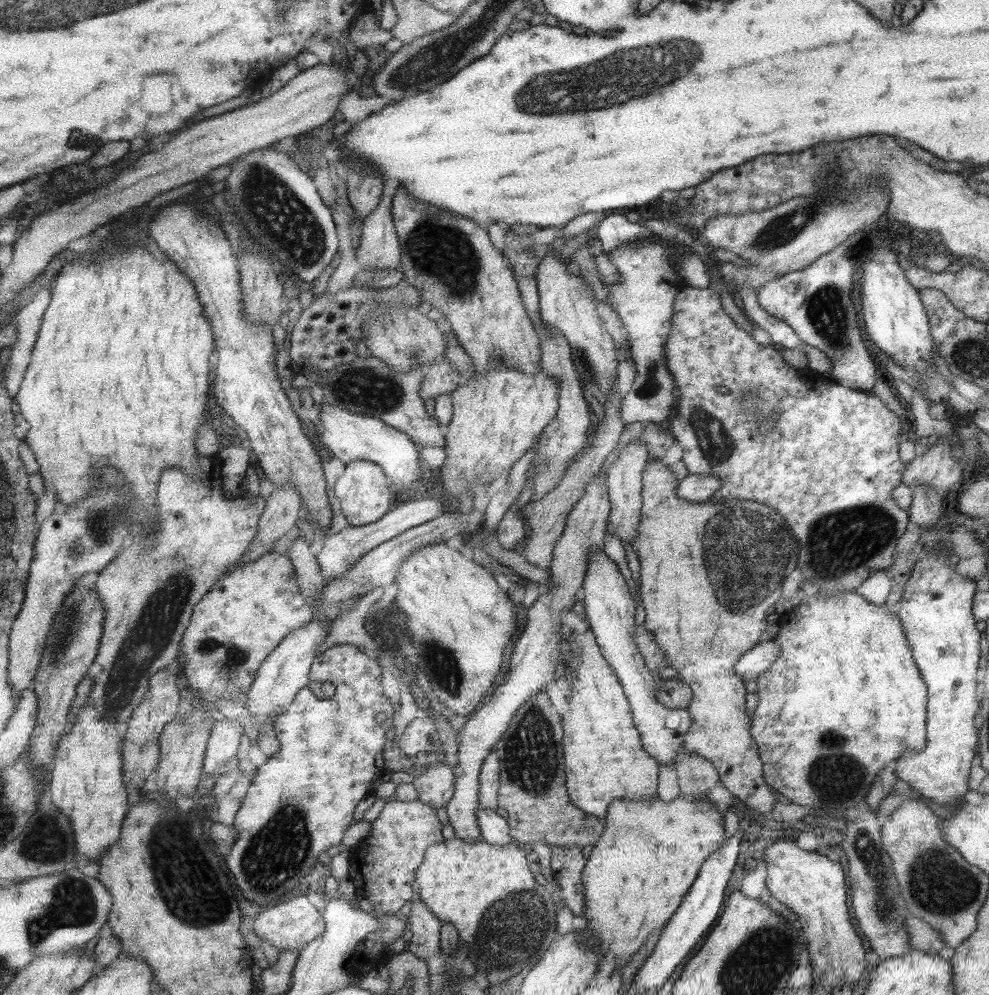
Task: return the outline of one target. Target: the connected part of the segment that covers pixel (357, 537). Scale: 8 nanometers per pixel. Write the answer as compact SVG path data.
M424 494L416 498L402 500L395 509L387 511L381 519L376 520L374 523L361 526L348 525L332 535L327 535L323 542L323 547L315 555L315 561L317 561L321 577L323 577L322 583L327 583L331 579L339 579L341 575L345 575L347 570L351 569L359 561L361 555L379 546L379 544L395 538L401 532L405 532L405 530L412 529L417 524L423 524L423 522L439 516L450 507L452 507L451 504L439 502L431 496Z

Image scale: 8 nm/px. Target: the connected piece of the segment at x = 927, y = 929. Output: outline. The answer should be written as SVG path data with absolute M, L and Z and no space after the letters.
M910 915L907 917L906 926L907 933L910 934L911 949L921 950L931 956L939 955L951 962L954 948L945 946L940 935L930 925Z

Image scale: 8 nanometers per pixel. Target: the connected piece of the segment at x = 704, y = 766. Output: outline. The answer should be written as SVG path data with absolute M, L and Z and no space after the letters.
M676 752L671 769L679 782L680 795L684 797L707 796L717 785L718 771L709 761L695 753Z

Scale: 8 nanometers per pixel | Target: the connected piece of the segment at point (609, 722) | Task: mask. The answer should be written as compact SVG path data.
M591 629L583 634L567 633L569 654L566 662L577 658L577 664L568 674L573 677L569 684L569 698L567 698L567 714L563 716L563 760L566 766L566 792L571 792L571 800L579 804L588 816L602 818L606 816L607 807L613 799L639 800L655 794L655 784L658 784L658 764L649 756L642 745L634 716L630 712L630 704L626 700L622 686L614 672L607 664L607 660L599 652L597 640Z

